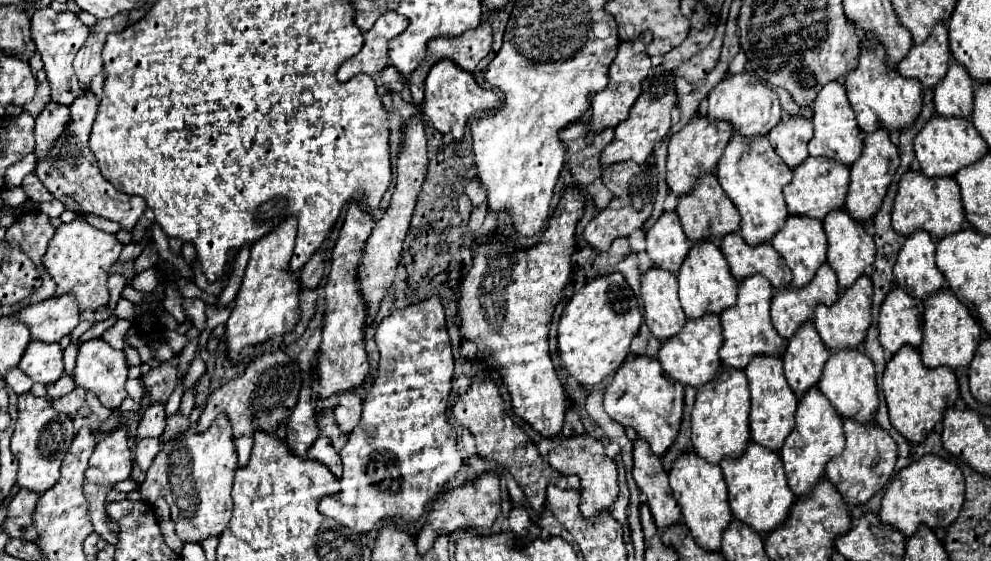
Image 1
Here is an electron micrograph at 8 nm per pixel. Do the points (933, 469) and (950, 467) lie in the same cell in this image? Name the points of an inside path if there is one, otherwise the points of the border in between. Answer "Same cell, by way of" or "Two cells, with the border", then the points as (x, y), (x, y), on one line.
Same cell, by way of (941, 473)

